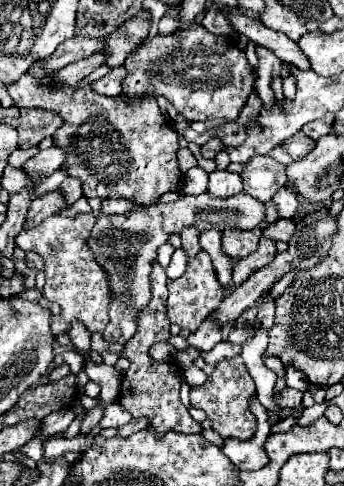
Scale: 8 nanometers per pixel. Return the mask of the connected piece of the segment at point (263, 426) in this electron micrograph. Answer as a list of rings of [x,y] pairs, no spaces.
[[[254,398],[252,408],[254,408],[254,416],[258,418],[256,436],[252,436],[246,442],[226,438],[224,446],[222,446],[222,452],[230,458],[230,462],[238,470],[258,470],[258,468],[264,468],[268,464],[268,456],[262,452],[262,444],[270,436],[270,428],[272,428],[270,416],[268,416],[266,408],[256,398]]]

